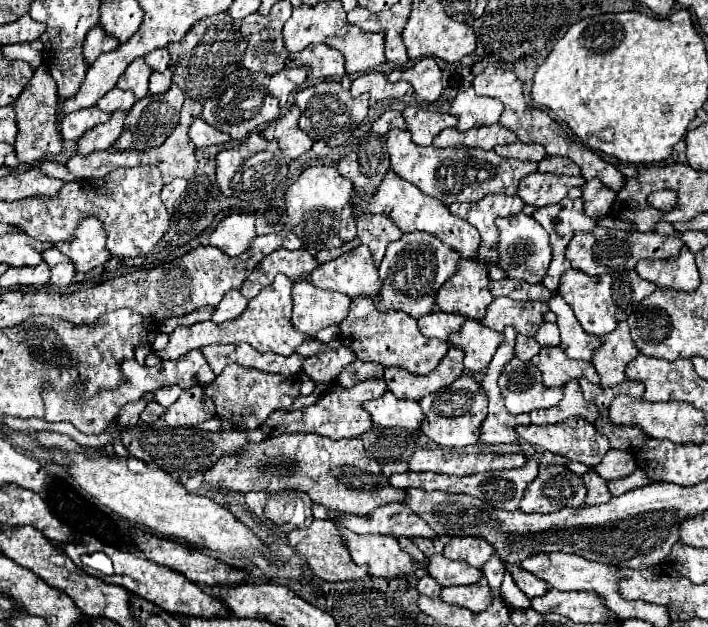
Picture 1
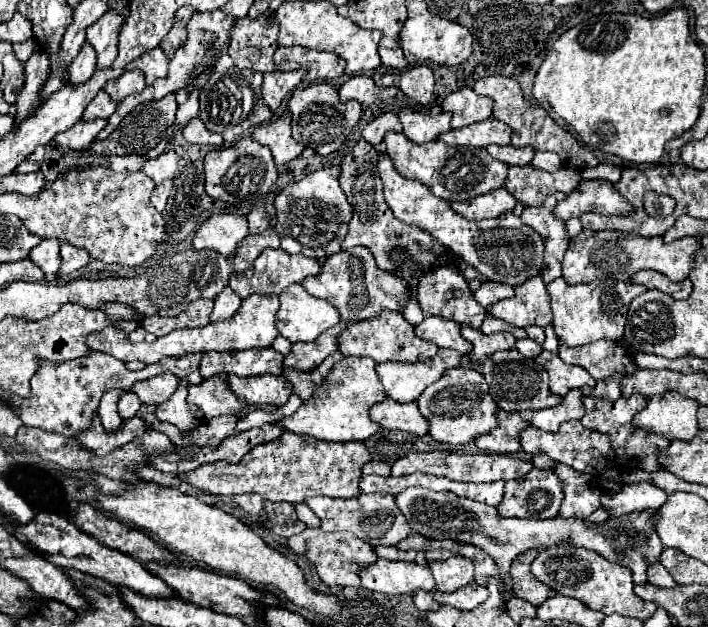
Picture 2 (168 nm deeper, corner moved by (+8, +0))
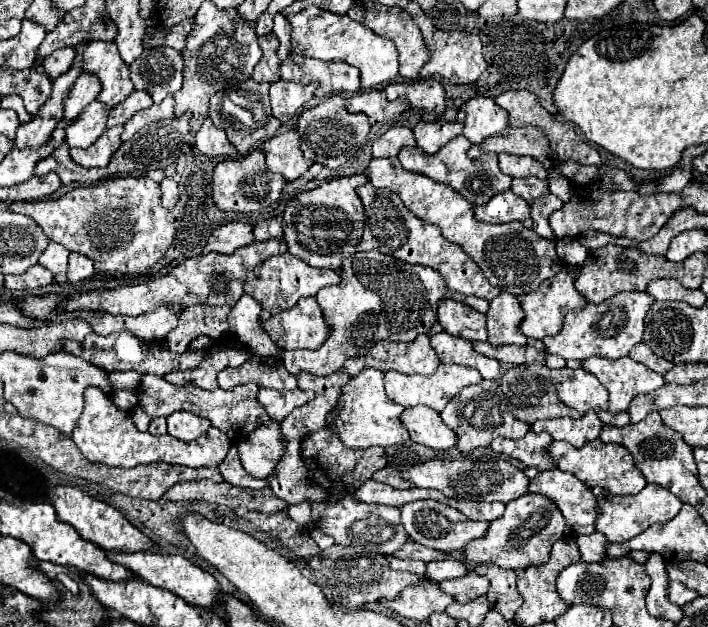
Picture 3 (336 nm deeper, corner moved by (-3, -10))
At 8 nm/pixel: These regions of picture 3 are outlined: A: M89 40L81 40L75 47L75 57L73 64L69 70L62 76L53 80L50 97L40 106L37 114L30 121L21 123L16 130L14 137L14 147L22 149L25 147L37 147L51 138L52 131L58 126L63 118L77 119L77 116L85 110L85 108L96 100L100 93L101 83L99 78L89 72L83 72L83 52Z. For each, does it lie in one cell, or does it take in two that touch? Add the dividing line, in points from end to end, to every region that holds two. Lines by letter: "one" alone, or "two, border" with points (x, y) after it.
A: two, border (83, 73), (75, 80), (63, 100), (63, 117)

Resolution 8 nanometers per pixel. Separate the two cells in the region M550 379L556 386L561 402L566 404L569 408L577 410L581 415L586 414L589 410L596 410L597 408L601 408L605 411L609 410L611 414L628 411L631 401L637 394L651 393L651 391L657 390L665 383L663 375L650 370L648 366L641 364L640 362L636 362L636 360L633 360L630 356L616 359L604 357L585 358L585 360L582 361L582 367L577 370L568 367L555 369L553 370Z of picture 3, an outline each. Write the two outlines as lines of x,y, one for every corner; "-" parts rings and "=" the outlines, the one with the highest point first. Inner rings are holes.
630,356
623,358
591,357
582,361
582,369
594,374
609,393
609,412
628,411
637,394
651,393
664,385
663,375
636,362
=
564,367
562,369
555,369
550,377
551,381
556,386
558,396
563,404
566,404
569,408
577,410
581,415
586,414
589,410
596,410
601,408
602,410
608,410
609,408
609,393
606,387
600,383
600,380
586,372
582,367
571,369

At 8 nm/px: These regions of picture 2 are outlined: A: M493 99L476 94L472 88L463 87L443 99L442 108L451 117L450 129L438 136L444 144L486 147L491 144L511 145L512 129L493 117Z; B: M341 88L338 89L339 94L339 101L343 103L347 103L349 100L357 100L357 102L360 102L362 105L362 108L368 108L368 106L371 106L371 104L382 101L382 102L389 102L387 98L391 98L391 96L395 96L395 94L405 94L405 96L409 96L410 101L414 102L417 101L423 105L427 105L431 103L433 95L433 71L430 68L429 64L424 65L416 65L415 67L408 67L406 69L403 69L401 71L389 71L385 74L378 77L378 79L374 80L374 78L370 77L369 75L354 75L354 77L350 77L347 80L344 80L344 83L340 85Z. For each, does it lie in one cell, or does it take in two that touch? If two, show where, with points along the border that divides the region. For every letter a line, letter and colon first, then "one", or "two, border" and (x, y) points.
A: two, border (492, 117), (471, 123), (450, 129)
B: two, border (375, 80), (374, 82), (378, 86), (395, 86), (400, 93)

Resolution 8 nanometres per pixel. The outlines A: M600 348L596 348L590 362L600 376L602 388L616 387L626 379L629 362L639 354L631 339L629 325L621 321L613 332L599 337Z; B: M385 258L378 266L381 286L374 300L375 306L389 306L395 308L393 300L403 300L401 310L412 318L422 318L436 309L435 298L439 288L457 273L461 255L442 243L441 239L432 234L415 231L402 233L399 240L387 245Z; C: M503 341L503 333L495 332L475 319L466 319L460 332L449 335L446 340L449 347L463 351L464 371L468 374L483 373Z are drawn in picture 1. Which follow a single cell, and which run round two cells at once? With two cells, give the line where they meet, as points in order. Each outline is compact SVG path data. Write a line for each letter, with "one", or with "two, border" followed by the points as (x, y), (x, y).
A: one
B: one
C: one

